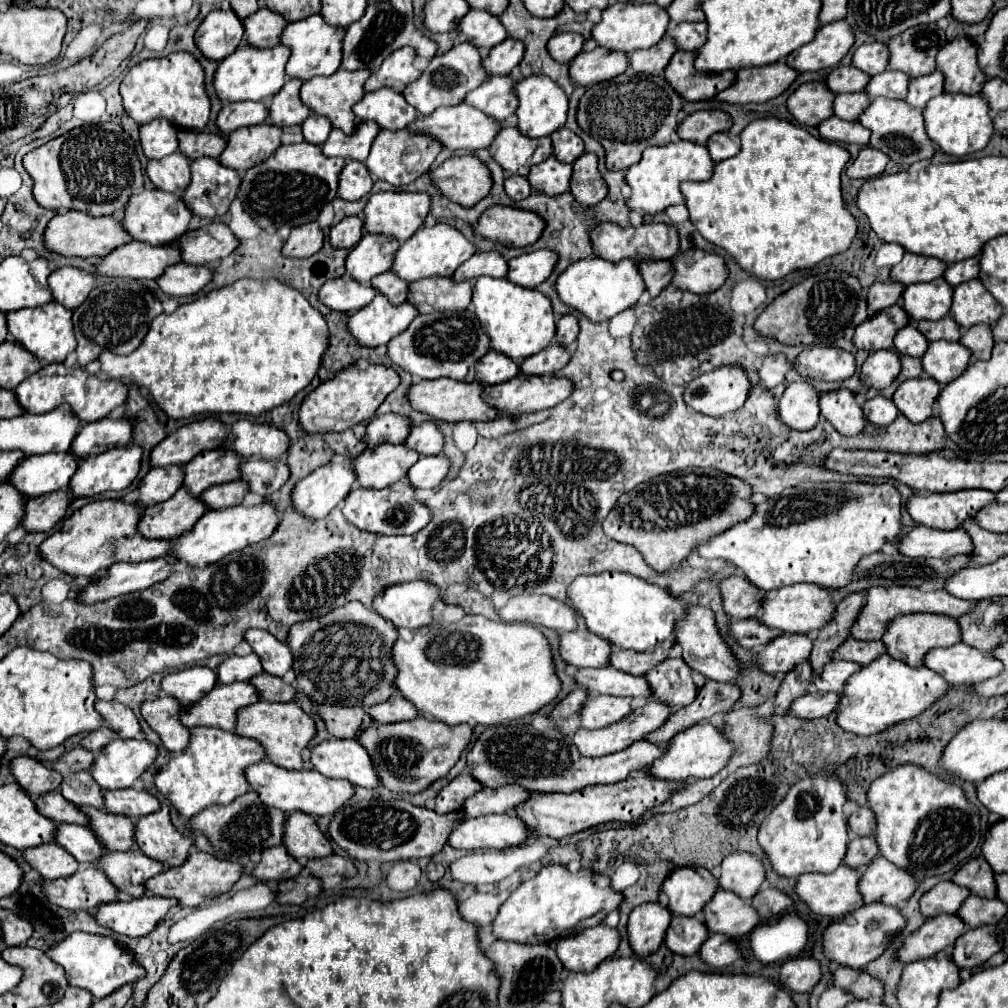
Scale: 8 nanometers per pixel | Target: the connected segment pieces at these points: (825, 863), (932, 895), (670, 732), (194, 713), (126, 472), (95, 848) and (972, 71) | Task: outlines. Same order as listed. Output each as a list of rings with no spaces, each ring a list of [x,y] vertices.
[[[836,774],[808,776],[790,786],[784,800],[766,816],[758,832],[772,868],[782,876],[800,876],[806,872],[834,872],[848,848],[848,820],[844,814],[846,782]]]
[[[952,880],[938,882],[930,892],[926,892],[920,898],[920,910],[928,918],[938,914],[956,914],[968,896],[970,896],[970,890],[954,884]]]
[[[708,680],[704,686],[698,688],[696,700],[690,706],[672,712],[670,718],[664,722],[664,726],[660,726],[656,732],[648,734],[646,740],[652,744],[664,746],[668,740],[672,740],[672,736],[686,730],[688,726],[708,720],[710,716],[714,716],[718,712],[728,712],[736,704],[738,698],[740,698],[740,690],[734,684]]]
[[[250,682],[216,684],[202,700],[180,710],[180,722],[186,728],[214,726],[234,732],[236,712],[252,702],[258,702],[258,696]]]
[[[138,444],[112,448],[98,456],[88,456],[86,460],[80,462],[78,472],[72,476],[70,492],[76,498],[82,498],[82,496],[96,496],[96,494],[102,494],[108,490],[112,490],[112,492],[126,490],[136,480],[136,476],[140,472],[140,462],[142,462],[142,448]]]
[[[58,824],[54,842],[68,850],[82,866],[88,866],[102,856],[102,846],[96,844],[94,832],[88,826]]]
[[[954,38],[944,44],[938,52],[936,64],[938,70],[944,72],[946,92],[980,94],[988,76],[980,72],[976,52],[976,44],[970,38]]]

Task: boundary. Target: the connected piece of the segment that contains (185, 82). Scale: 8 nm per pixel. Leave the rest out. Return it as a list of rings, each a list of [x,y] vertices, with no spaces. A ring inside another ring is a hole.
[[[172,52],[162,58],[150,58],[126,74],[120,86],[124,110],[138,124],[152,122],[154,118],[168,118],[186,130],[206,130],[210,120],[210,96],[206,92],[204,68],[190,52]]]

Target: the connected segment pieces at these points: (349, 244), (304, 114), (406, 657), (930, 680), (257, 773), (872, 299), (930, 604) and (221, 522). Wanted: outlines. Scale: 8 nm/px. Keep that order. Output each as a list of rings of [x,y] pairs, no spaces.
[[[346,216],[340,224],[330,228],[330,242],[334,248],[354,248],[364,236],[364,220],[360,216]]]
[[[288,80],[284,88],[272,98],[270,120],[274,126],[294,126],[302,124],[310,116],[310,108],[300,100],[302,80]]]
[[[464,616],[456,624],[428,624],[414,630],[410,642],[398,638],[392,648],[392,660],[396,664],[396,688],[430,718],[442,720],[446,724],[482,724],[492,726],[508,720],[518,720],[538,712],[542,706],[550,704],[560,692],[560,680],[554,670],[552,652],[544,634],[528,624],[492,622],[484,616]]]
[[[882,654],[880,658],[862,666],[856,674],[852,674],[846,680],[836,708],[836,724],[846,732],[858,736],[870,736],[902,720],[918,716],[920,712],[924,712],[924,708],[934,704],[946,692],[948,682],[936,672],[924,666],[908,668],[908,664],[892,660],[888,654]]]
[[[268,760],[250,764],[244,770],[244,776],[264,804],[278,808],[282,812],[304,812],[304,814],[314,814],[314,816],[332,814],[344,802],[348,802],[354,794],[352,784],[348,784],[346,780],[324,778],[320,776],[320,772],[312,772],[312,770],[286,770]]]
[[[874,282],[868,290],[868,308],[870,312],[880,312],[900,302],[904,292],[904,284],[898,282]]]
[[[890,586],[890,588],[868,588],[866,590],[866,600],[864,606],[860,610],[860,614],[856,616],[854,626],[850,628],[850,636],[856,640],[878,640],[884,634],[886,622],[894,616],[900,614],[910,614],[910,612],[928,612],[928,614],[944,614],[944,616],[962,616],[964,612],[968,612],[972,608],[972,604],[964,604],[964,600],[956,600],[954,596],[948,596],[948,592],[922,592],[910,586]]]
[[[260,502],[256,506],[228,506],[220,510],[208,510],[192,528],[192,532],[186,532],[180,536],[180,540],[172,540],[174,550],[172,554],[194,568],[204,568],[206,564],[212,564],[236,550],[242,550],[246,546],[252,546],[268,536],[274,534],[274,530],[280,524],[280,512],[274,508],[272,502]]]

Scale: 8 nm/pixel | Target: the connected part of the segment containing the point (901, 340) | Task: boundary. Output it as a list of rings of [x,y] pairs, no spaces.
[[[908,324],[904,326],[898,334],[896,334],[896,340],[894,340],[894,346],[900,354],[906,354],[906,356],[924,356],[924,352],[928,350],[928,340],[924,334],[920,334],[914,324]]]

